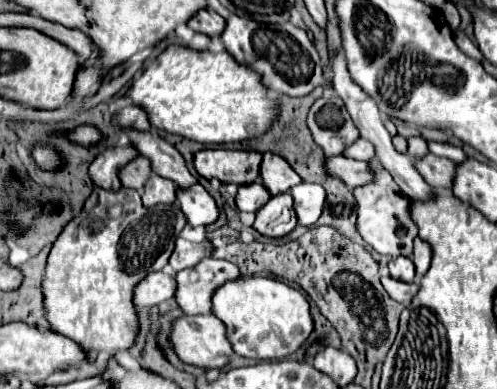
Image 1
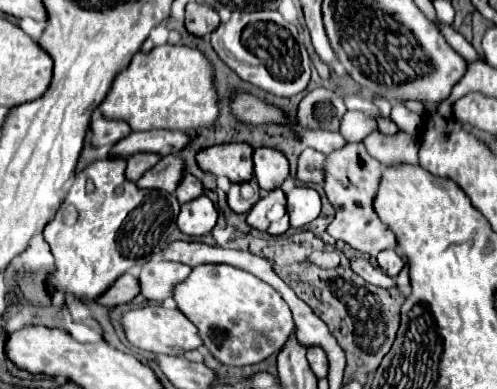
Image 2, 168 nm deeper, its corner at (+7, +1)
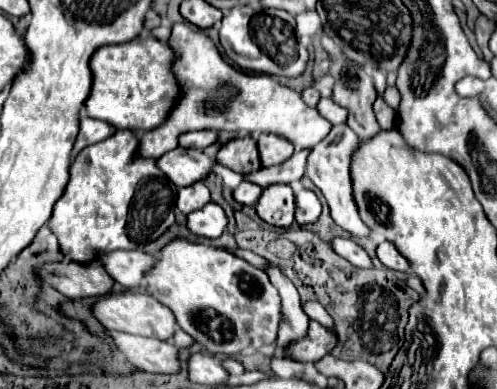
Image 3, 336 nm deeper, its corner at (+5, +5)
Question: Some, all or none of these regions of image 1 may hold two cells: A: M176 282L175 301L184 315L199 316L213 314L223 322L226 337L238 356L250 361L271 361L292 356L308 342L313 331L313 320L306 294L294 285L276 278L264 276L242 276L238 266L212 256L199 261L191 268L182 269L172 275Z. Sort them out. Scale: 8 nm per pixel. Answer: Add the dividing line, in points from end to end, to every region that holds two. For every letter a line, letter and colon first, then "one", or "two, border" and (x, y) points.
A: two, border (241, 276), (226, 281), (213, 292), (213, 296), (210, 299), (212, 313)

